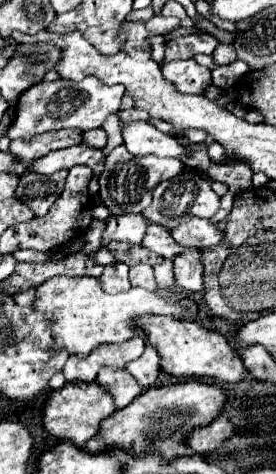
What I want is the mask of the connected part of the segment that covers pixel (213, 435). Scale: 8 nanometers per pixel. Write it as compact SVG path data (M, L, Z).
M219 414L209 426L205 428L195 428L189 434L187 446L191 446L197 454L209 454L213 450L217 450L221 446L223 440L231 438L235 434L235 428L231 424L231 420L227 420L225 414Z

